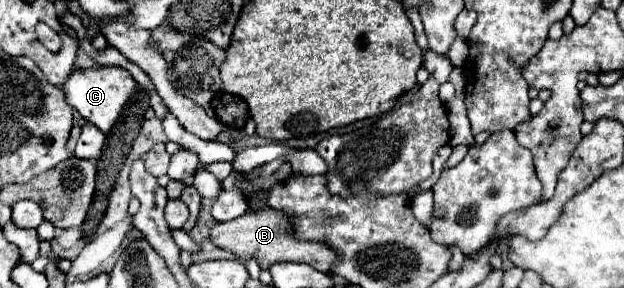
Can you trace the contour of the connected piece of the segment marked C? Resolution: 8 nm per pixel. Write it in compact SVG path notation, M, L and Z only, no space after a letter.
M99 66L99 68L73 70L59 88L69 106L73 106L87 122L95 124L99 130L109 134L115 122L119 120L121 110L137 92L137 82L121 66Z

